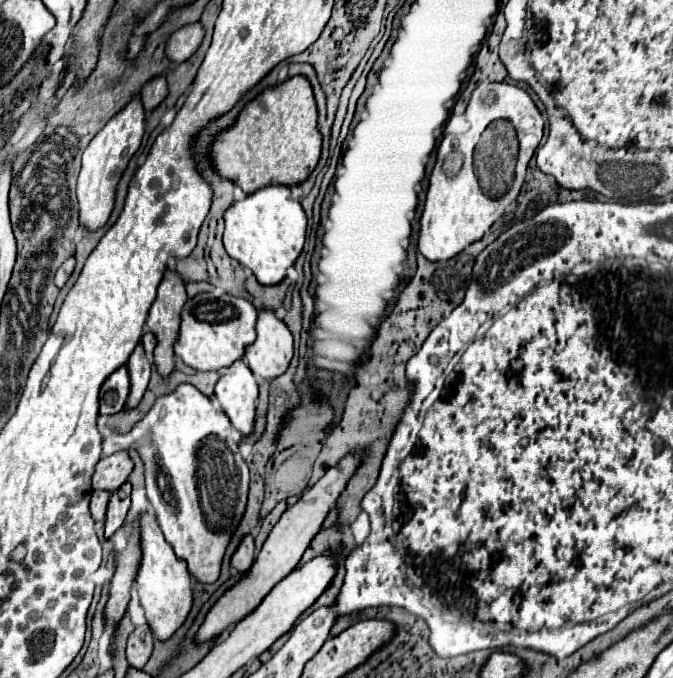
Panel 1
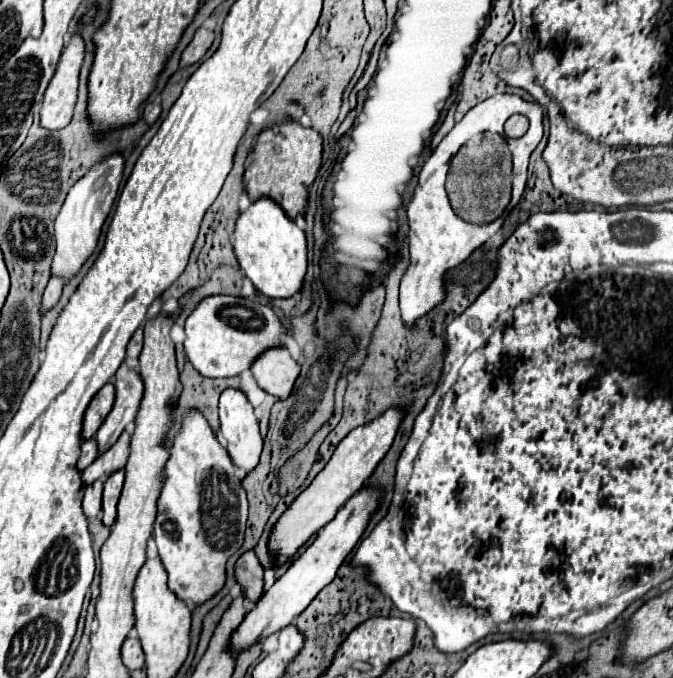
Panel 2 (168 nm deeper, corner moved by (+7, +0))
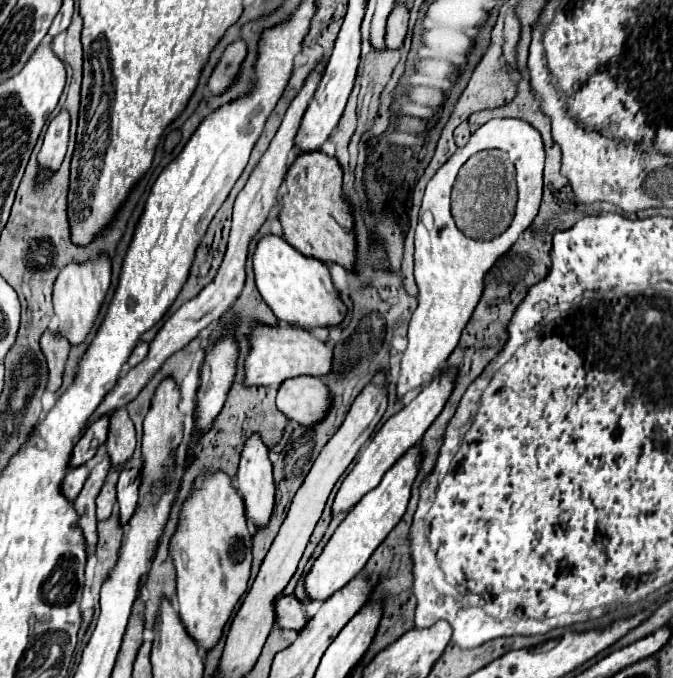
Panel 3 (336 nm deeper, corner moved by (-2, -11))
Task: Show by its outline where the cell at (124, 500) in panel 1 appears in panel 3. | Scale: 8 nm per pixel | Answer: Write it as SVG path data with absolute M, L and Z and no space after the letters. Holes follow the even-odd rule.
M122 469L118 479L118 505L120 505L120 525L126 525L134 515L138 505L140 489L140 469Z

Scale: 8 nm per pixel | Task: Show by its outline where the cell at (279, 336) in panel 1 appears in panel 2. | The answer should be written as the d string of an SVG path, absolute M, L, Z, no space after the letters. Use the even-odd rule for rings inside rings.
M273 348L271 352L263 352L251 372L265 392L275 396L277 400L287 400L293 384L301 372L301 366L291 358L287 348Z

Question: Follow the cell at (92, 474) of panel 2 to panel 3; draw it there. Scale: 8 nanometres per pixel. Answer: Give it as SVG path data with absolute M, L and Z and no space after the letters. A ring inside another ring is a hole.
M118 409L112 413L106 447L114 467L122 467L132 457L136 449L136 431L126 409Z

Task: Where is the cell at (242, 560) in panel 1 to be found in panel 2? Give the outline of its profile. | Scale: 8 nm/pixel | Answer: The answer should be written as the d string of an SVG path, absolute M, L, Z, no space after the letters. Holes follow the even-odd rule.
M245 552L237 564L235 564L235 572L237 572L237 582L243 590L243 594L257 604L257 600L263 596L265 592L265 584L263 584L263 566L259 564L257 556L253 552Z

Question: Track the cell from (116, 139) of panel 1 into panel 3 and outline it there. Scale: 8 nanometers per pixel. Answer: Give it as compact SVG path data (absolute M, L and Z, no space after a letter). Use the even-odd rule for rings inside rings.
M100 253L94 259L88 259L84 263L68 263L62 273L58 275L54 283L54 311L58 317L58 331L70 339L72 345L82 343L88 335L98 309L106 297L106 291L110 287L110 257L108 253Z

